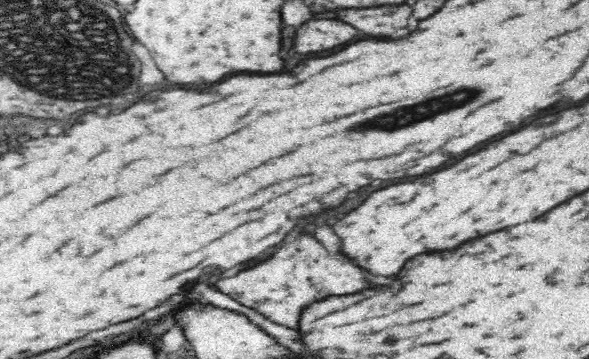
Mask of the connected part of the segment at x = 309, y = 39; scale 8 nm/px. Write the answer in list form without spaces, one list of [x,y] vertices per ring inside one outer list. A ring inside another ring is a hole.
[[[309,20],[295,36],[295,50],[299,54],[329,50],[345,44],[357,36],[357,30],[339,20]]]

